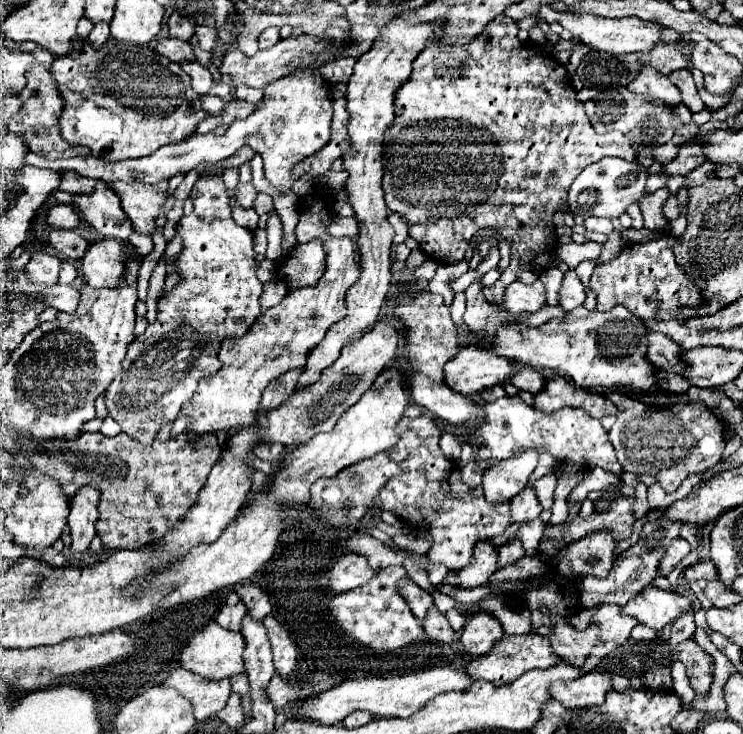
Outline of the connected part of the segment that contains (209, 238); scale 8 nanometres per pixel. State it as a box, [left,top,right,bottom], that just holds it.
[105,177,263,445]

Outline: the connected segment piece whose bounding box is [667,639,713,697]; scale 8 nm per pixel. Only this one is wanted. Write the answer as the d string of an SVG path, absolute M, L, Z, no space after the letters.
M687 639L687 641L679 643L669 653L667 663L673 663L673 661L681 661L687 667L687 677L689 677L691 687L695 689L697 695L707 697L709 687L711 687L711 681L713 681L711 667L709 667L711 661L713 661L713 657L707 655L695 641Z

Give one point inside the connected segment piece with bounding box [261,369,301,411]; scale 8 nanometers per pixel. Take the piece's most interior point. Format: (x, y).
(277, 391)

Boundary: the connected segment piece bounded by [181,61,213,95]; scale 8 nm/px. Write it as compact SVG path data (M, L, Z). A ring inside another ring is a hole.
M181 61L181 67L191 77L191 87L199 95L205 95L211 89L211 85L213 85L211 73L205 67L201 67L197 61Z

